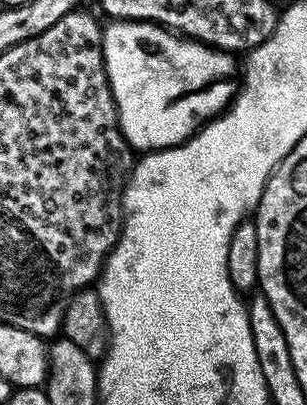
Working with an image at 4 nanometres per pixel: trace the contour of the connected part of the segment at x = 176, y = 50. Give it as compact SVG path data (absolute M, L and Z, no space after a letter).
M112 19L107 23L109 25L105 24L102 29L104 66L116 100L120 130L133 150L155 151L181 145L191 139L205 121L219 117L232 104L238 92L238 61L233 54L173 33L151 21Z

